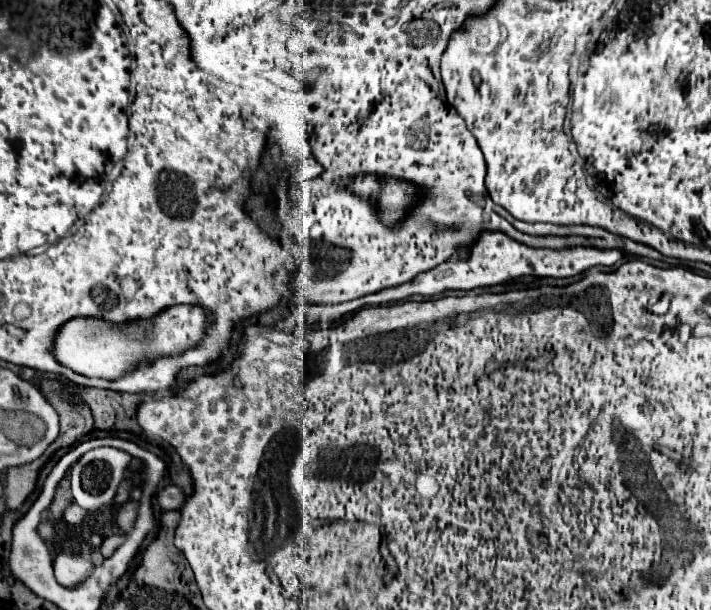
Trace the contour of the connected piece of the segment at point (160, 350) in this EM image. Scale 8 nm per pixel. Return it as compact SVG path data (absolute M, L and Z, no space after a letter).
M173 306L157 314L149 322L131 322L121 326L111 326L103 320L93 318L73 318L59 330L53 352L61 364L83 376L115 380L129 372L141 360L173 356L197 346L205 336L207 322L207 310L203 306Z

